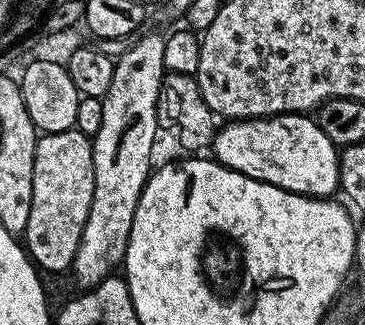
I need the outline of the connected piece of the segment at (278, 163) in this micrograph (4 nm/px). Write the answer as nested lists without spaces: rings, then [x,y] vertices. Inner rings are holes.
[[[286,114],[284,116],[266,116],[255,120],[229,120],[225,125],[218,127],[217,134],[211,145],[212,155],[218,164],[235,170],[247,178],[261,180],[276,188],[294,192],[300,196],[314,198],[329,198],[338,191],[341,183],[341,158],[338,145],[323,134],[317,125],[316,119],[305,114]]]

